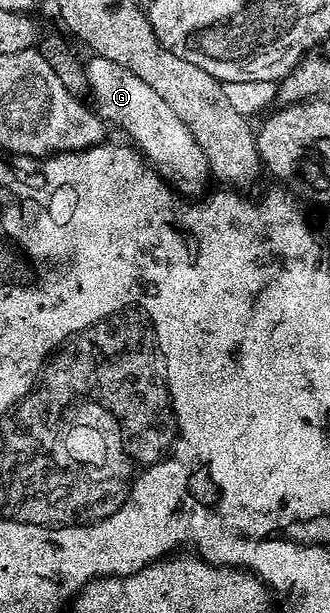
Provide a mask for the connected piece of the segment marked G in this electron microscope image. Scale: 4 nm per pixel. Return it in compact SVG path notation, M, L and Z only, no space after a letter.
M95 56L89 59L83 67L82 78L86 83L86 90L88 86L92 93L92 102L96 105L95 117L105 123L113 122L114 125L121 126L133 138L131 141L135 149L151 163L177 194L203 195L204 185L210 182L208 161L202 148L198 148L198 140L190 136L190 128L186 128L186 124L178 120L170 104L166 104L166 100L162 100L162 96L158 96L158 92L154 92L154 88L150 88L146 80L138 80L134 72L114 64L114 60Z

